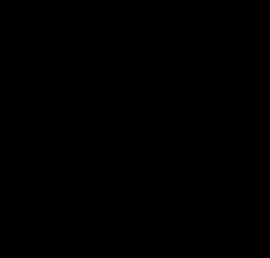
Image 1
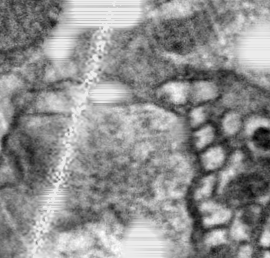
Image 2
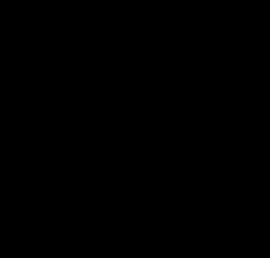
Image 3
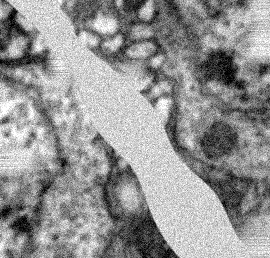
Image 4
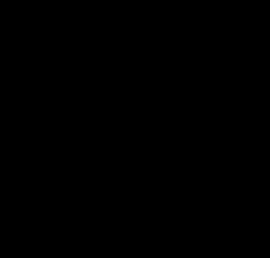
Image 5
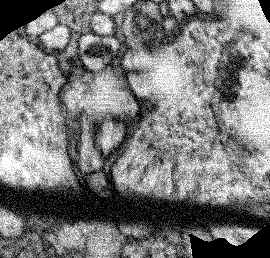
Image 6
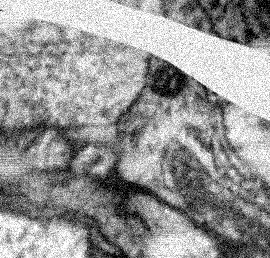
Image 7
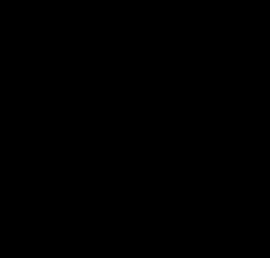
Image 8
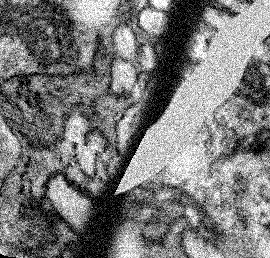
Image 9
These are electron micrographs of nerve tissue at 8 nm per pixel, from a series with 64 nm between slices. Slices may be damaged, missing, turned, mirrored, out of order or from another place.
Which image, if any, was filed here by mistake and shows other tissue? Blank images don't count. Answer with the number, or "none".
7

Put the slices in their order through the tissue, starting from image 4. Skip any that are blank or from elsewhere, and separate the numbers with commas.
4, 6, 2, 9

